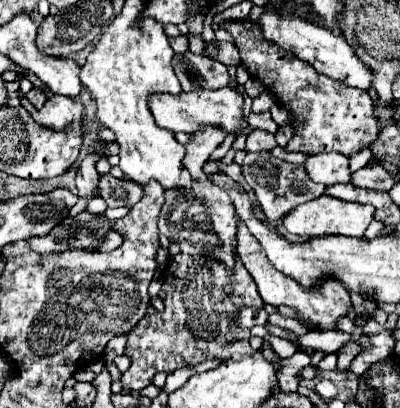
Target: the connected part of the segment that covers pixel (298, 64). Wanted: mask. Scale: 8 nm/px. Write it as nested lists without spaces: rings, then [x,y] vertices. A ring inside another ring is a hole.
[[[250,21],[224,23],[222,29],[234,37],[234,45],[240,51],[240,63],[246,67],[250,77],[260,81],[284,109],[296,115],[298,127],[286,145],[286,151],[308,155],[336,151],[350,157],[376,141],[378,125],[374,119],[372,99],[366,91],[352,91],[348,85],[318,73],[310,63],[300,61],[290,51],[268,43]]]

